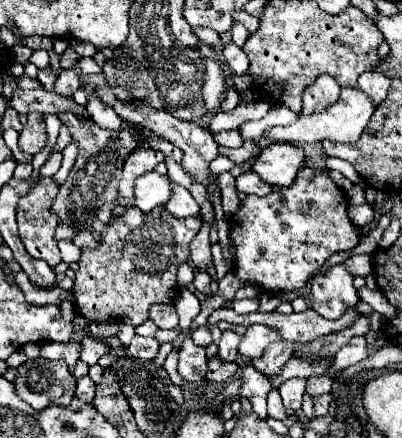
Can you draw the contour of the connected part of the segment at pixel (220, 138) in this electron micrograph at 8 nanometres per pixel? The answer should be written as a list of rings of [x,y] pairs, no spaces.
[[[220,131],[214,135],[216,137],[216,143],[220,143],[222,147],[240,147],[242,143],[242,135],[240,131]]]

